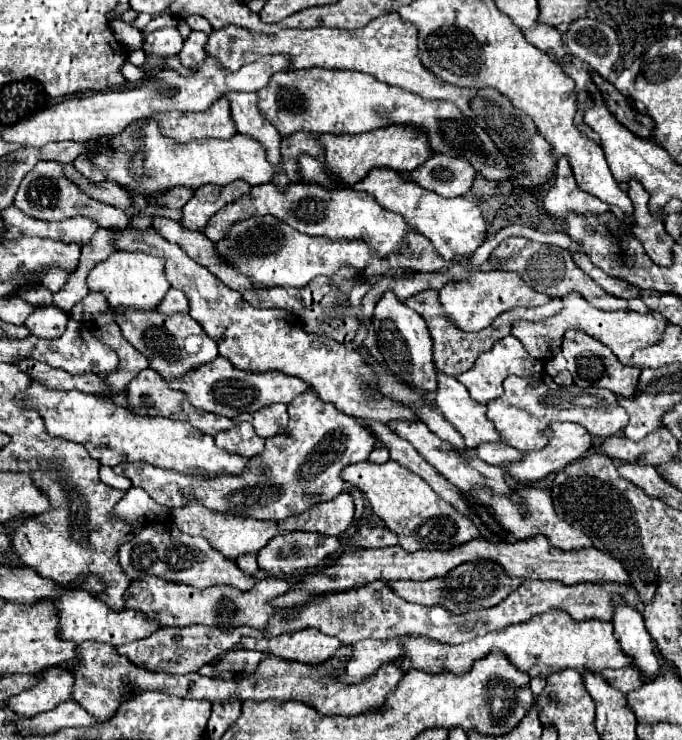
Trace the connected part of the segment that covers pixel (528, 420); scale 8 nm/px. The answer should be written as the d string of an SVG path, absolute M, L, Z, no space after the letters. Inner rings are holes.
M550 375L546 377L508 377L504 381L504 395L486 403L486 415L494 423L500 439L518 451L534 451L546 445L542 431L550 421L574 421L580 423L592 437L610 437L618 435L624 425L628 425L628 413L618 405L618 399L612 391L556 387ZM594 397L604 399L606 405L596 405Z

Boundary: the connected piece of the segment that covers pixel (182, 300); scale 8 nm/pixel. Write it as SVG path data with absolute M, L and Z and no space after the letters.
M170 289L168 295L164 297L164 301L160 303L158 311L162 315L176 315L176 313L188 313L188 299L184 297L182 291L178 289Z

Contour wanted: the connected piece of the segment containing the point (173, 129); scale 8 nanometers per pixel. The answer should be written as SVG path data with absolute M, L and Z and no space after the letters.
M226 97L218 99L204 113L160 113L152 119L158 119L160 129L166 137L176 139L178 143L188 143L200 137L230 137L236 135L236 127L230 115L230 103Z

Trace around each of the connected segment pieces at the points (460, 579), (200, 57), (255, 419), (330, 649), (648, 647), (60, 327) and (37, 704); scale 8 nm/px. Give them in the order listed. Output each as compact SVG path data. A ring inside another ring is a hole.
M470 561L464 563L456 569L452 569L448 575L440 579L428 579L428 581L390 581L388 587L402 599L410 603L420 603L420 605L440 605L452 613L466 613L470 609L480 609L480 607L494 607L504 599L510 591L518 589L522 579L512 579L504 573L504 569L494 563L494 561Z
M192 31L190 33L190 37L184 41L184 47L182 47L180 55L178 55L180 63L184 67L196 69L206 59L206 49L204 49L206 39L208 39L208 35L202 33L202 31Z
M274 403L274 405L268 405L256 413L244 413L244 415L238 415L234 421L248 421L252 423L252 427L256 429L256 433L264 439L268 437L274 437L278 433L284 433L286 431L286 425L288 425L288 411L286 411L286 405L284 403Z
M306 627L292 633L282 633L272 639L244 637L240 645L244 649L266 651L266 653L272 653L284 659L296 659L302 663L324 663L340 649L342 643L336 637L330 637L318 629Z
M620 601L616 603L612 625L616 641L632 659L634 667L648 679L654 679L660 673L660 665L652 647L652 637L644 627L642 613Z
M38 307L32 311L32 315L28 315L24 325L36 337L56 339L64 333L66 323L68 323L68 315L58 307Z
M50 667L40 675L40 681L34 687L10 697L8 707L18 715L36 715L40 711L48 711L58 703L72 699L72 683L74 677L70 671Z

